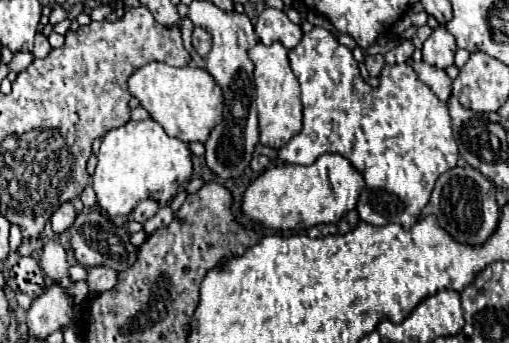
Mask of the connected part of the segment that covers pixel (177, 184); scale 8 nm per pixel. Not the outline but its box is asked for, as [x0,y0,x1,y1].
[92,118,192,218]

